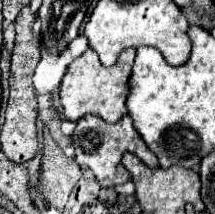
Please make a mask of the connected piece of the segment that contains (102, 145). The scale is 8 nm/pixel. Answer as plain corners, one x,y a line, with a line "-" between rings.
83,116
73,132
73,146
75,146
75,160
81,166
87,166
95,178
99,180
101,186
111,188
111,186
119,186
125,184
131,176
129,172
121,166
121,156
125,152
133,152
135,156
139,156
147,166
151,168
159,168
159,162
155,158
155,154
151,154
151,150
147,148
147,144
143,142
143,138
139,136
139,132
133,128
131,118
123,116
119,122
115,122
113,126
109,126
105,120
101,120
99,116

